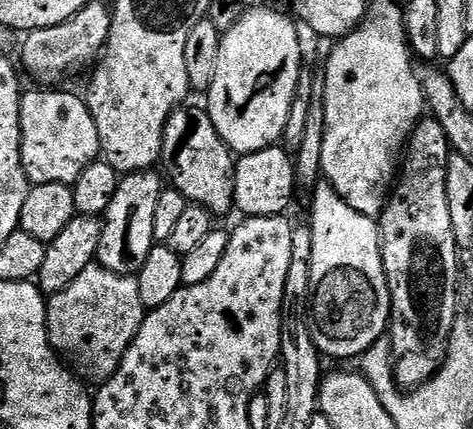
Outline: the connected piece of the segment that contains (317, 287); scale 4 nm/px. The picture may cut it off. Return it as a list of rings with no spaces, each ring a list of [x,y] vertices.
[[[319,181],[313,188],[315,196],[311,199],[311,219],[309,218],[309,226],[313,233],[313,257],[311,258],[311,298],[309,300],[309,319],[313,324],[311,336],[317,345],[317,349],[324,356],[332,355],[335,359],[351,359],[360,357],[376,340],[382,338],[389,329],[391,322],[391,294],[389,293],[389,285],[385,277],[385,269],[383,268],[383,249],[379,237],[379,224],[372,216],[357,213],[357,209],[353,209],[353,205],[349,205],[341,196],[338,195],[326,181]]]

